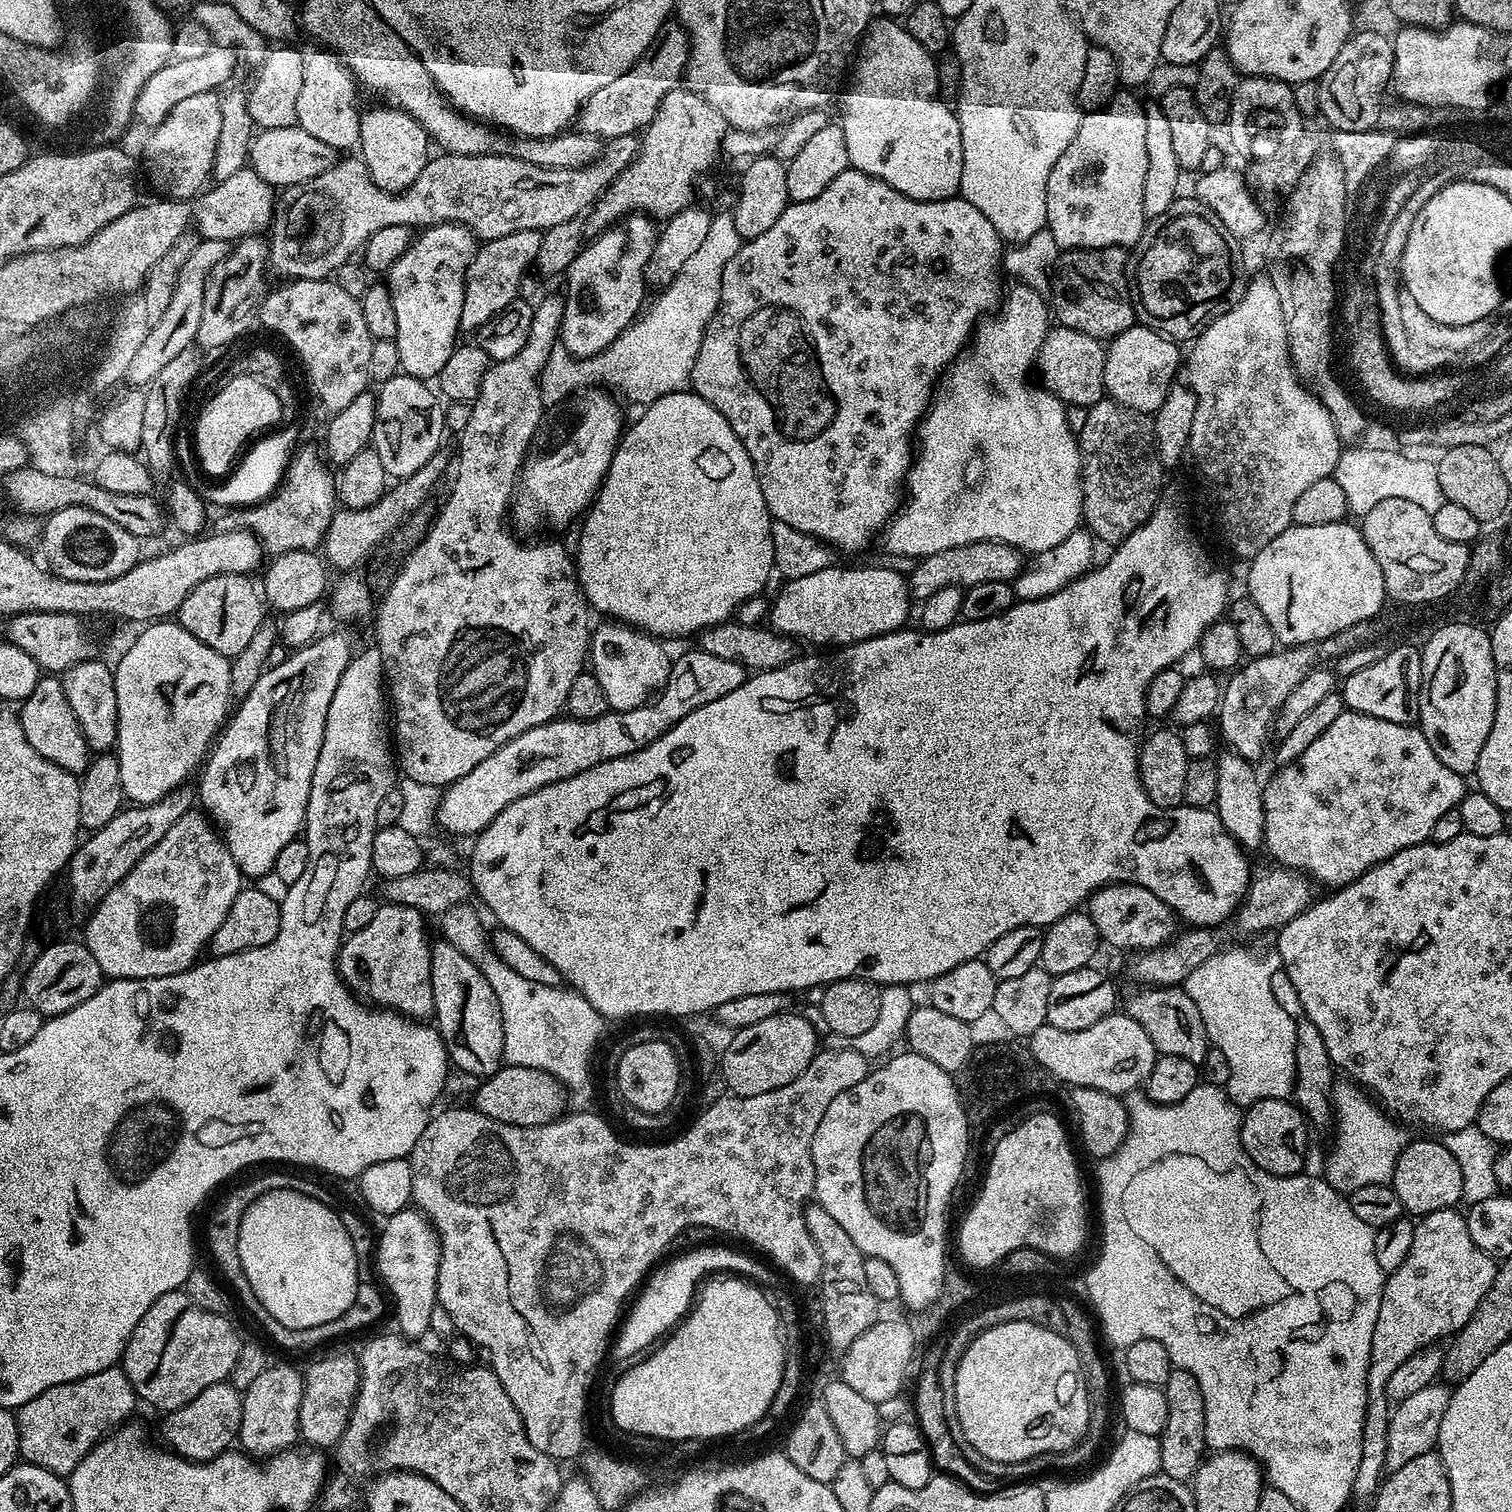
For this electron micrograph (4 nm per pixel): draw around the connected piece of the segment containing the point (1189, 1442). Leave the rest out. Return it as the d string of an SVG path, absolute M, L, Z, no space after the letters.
M1173 1367L1170 1378L1162 1385L1166 1394L1166 1426L1159 1434L1161 1462L1159 1471L1175 1480L1191 1481L1200 1461L1206 1456L1206 1402L1195 1371Z

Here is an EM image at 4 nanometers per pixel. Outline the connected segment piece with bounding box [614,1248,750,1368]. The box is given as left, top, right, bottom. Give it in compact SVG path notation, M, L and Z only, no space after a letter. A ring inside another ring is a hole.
M704 1248L697 1254L696 1260L692 1256L680 1256L673 1264L668 1264L665 1268L657 1267L647 1281L648 1289L646 1289L647 1284L643 1289L644 1300L637 1302L636 1309L633 1310L632 1317L624 1328L625 1336L615 1337L615 1368L632 1368L638 1362L649 1362L653 1356L657 1356L665 1348L670 1338L675 1338L681 1328L688 1325L688 1319L693 1314L694 1306L698 1304L700 1296L700 1288L698 1283L696 1284L696 1264L702 1268L705 1281L714 1274L714 1270L716 1274L722 1274L724 1278L750 1276L749 1269L740 1264L739 1254L731 1252L728 1248Z

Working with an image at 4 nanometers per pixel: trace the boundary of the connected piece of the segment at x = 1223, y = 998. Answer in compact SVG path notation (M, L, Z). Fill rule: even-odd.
M1228 946L1195 967L1182 983L1185 994L1194 998L1194 1006L1202 1014L1211 1047L1226 1054L1232 1077L1244 1080L1244 1096L1248 1102L1266 1098L1287 1100L1293 1095L1296 1082L1296 1022L1274 999L1274 990L1270 990L1273 971L1274 965L1266 957L1248 948Z

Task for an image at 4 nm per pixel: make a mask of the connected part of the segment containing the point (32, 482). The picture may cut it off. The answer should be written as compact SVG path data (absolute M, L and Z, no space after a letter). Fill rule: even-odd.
M31 466L19 468L17 472L11 472L3 477L4 492L8 495L10 503L16 507L17 513L29 518L47 518L53 512L63 508L89 508L94 514L102 514L102 518L110 518L110 522L118 522L122 530L134 534L137 538L152 536L160 527L166 524L166 512L155 500L152 494L114 494L114 490L102 490L94 482L88 484L84 480L78 480L75 475L68 477L51 477Z

